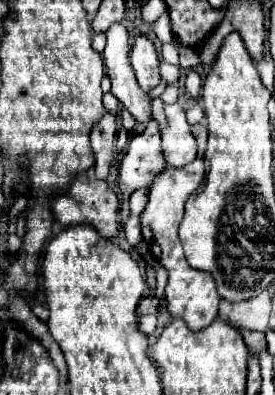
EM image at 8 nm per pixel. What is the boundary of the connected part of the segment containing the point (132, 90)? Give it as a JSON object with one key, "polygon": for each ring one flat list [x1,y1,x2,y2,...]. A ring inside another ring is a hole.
{"polygon":[[116,21,108,29,108,43,102,53,106,73,112,79,112,93,142,125,150,119,150,97,136,85,136,75,130,65,130,33,126,21]]}

